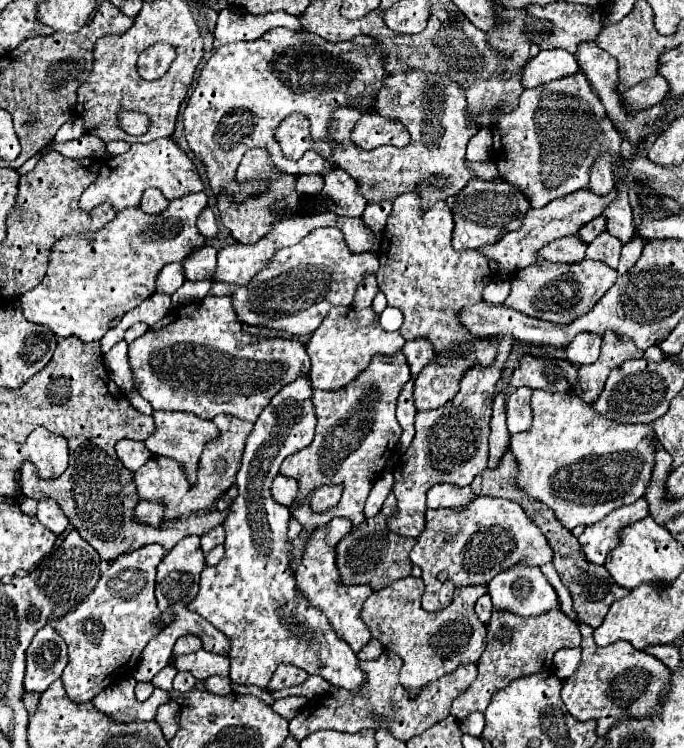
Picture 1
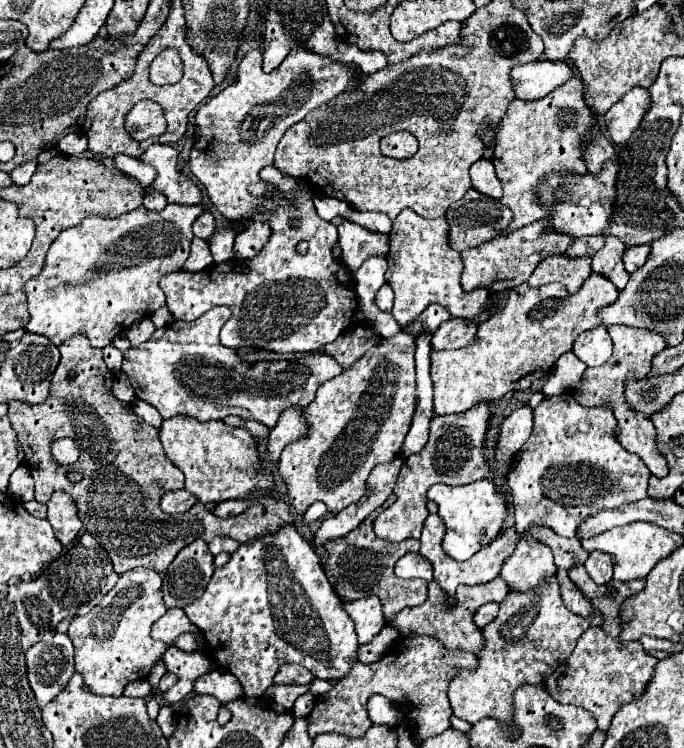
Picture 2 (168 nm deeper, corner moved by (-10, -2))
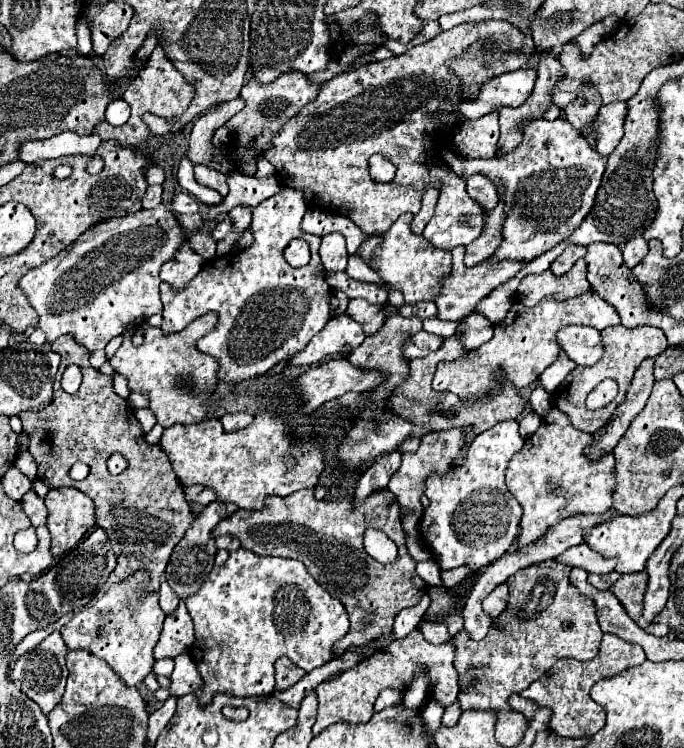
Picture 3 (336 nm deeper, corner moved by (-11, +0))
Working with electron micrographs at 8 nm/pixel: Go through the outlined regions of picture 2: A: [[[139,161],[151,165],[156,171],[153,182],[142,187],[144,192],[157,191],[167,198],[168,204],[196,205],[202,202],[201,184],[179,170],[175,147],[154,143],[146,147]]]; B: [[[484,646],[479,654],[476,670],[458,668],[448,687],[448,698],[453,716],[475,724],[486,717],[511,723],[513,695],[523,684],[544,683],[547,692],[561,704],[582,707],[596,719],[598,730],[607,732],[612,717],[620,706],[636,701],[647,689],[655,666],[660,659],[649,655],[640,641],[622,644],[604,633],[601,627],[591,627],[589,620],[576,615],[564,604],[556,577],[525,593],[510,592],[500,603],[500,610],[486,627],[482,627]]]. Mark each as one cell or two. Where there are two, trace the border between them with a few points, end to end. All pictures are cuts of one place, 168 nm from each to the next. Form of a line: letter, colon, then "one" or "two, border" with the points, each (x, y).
A: one
B: two, border (589, 625), (577, 640), (574, 649), (568, 657), (544, 682)

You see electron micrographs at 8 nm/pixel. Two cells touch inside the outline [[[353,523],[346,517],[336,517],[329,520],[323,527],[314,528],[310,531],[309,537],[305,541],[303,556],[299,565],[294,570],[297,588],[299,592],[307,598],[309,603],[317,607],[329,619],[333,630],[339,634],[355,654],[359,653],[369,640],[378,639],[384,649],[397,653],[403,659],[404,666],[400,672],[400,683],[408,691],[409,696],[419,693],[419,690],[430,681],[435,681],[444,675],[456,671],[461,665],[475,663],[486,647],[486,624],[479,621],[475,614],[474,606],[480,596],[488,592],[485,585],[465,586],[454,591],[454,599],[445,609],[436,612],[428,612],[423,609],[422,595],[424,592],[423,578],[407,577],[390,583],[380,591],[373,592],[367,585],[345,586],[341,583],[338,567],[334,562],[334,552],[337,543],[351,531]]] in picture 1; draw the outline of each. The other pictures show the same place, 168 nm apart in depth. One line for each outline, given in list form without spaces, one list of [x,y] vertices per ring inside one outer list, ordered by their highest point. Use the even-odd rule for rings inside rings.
[[[336,517],[330,519],[329,523],[326,523],[323,527],[314,528],[314,531],[310,531],[309,537],[305,541],[305,548],[303,548],[303,556],[294,572],[299,592],[307,598],[309,603],[327,616],[333,630],[357,654],[372,639],[371,630],[361,617],[361,610],[365,600],[374,592],[367,585],[345,586],[340,581],[338,567],[334,562],[335,546],[351,531],[352,527],[353,523],[350,519]]]
[[[409,576],[372,593],[365,600],[361,610],[361,617],[365,620],[365,624],[369,626],[372,638],[378,639],[384,649],[397,653],[403,659],[404,666],[400,669],[400,683],[408,691],[409,696],[417,695],[424,685],[456,671],[461,665],[477,664],[486,647],[486,624],[479,621],[474,610],[477,599],[488,592],[485,585],[460,587],[460,589],[454,591],[453,602],[445,609],[436,612],[428,612],[423,609],[423,592],[423,578]]]

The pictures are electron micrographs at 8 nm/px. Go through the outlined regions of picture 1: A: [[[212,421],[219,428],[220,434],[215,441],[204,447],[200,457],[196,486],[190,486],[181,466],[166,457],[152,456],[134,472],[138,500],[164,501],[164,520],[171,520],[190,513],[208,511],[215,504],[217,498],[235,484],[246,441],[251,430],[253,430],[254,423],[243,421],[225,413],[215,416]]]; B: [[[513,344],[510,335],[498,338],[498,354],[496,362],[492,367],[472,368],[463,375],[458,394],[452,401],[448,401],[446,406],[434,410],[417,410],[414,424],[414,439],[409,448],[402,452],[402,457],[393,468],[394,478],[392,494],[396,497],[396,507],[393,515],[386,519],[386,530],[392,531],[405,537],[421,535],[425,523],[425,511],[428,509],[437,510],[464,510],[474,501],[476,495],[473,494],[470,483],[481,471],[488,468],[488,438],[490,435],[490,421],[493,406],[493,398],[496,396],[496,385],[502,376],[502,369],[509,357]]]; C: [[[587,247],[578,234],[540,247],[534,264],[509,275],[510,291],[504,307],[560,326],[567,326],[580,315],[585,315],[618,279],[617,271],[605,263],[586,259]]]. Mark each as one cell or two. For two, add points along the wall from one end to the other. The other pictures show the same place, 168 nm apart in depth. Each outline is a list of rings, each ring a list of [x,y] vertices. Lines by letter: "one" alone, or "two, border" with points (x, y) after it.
A: one
B: two, border (469, 486), (457, 486), (450, 483), (433, 484), (425, 492), (425, 504), (428, 507)
C: two, border (585, 259), (583, 258), (578, 262), (568, 265), (549, 261), (535, 263)

